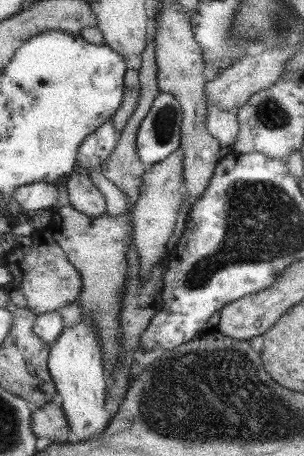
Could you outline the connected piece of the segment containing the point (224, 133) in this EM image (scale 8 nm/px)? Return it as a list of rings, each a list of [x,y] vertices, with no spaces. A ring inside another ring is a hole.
[[[208,105],[206,112],[206,130],[221,147],[230,147],[238,132],[237,108],[230,111],[219,109],[216,105]]]

